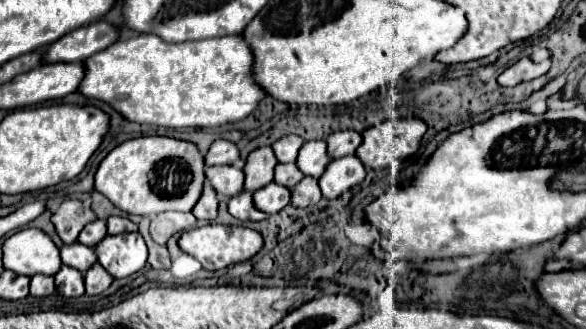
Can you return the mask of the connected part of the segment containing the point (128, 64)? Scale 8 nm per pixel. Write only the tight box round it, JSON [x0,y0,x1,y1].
[79,33,267,129]

